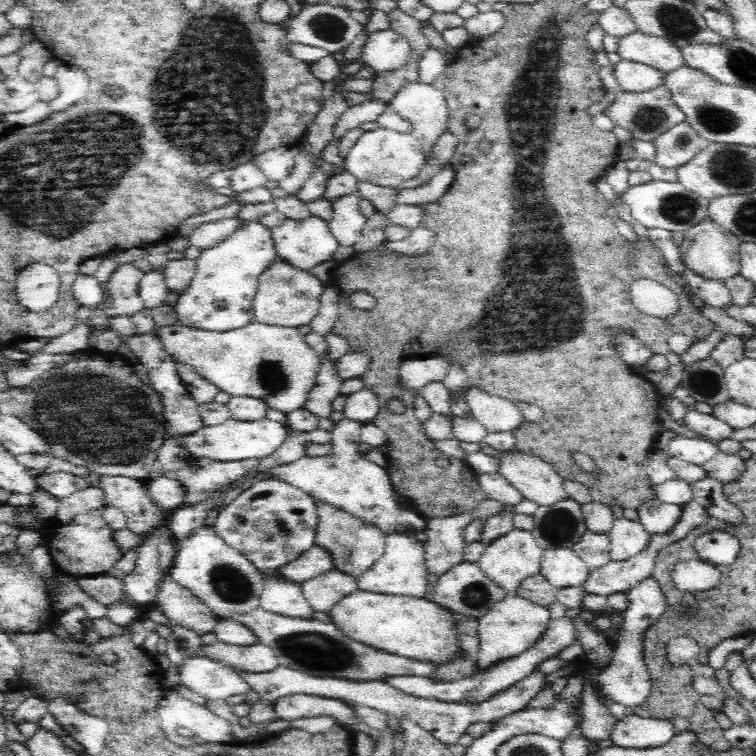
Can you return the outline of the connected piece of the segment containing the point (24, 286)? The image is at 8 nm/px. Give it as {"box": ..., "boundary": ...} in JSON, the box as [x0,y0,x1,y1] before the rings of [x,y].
{"box":[13,265,60,312],"boundary":[[[27,265],[16,276],[13,298],[31,312],[48,310],[57,301],[60,278],[51,266]]]}

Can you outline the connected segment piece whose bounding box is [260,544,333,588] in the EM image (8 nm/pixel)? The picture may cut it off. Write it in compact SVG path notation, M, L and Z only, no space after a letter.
M315 544L285 566L262 570L260 575L263 577L264 582L274 583L275 581L280 581L297 585L301 588L310 580L315 580L315 578L328 573L332 569L332 559L329 558L328 553Z

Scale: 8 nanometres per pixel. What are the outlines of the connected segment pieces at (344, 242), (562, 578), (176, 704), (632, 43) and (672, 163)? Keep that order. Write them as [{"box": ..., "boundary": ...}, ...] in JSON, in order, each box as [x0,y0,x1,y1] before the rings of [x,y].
[{"box":[327,193,367,246],"boundary":[[[352,193],[340,196],[332,202],[334,215],[327,226],[340,246],[354,246],[363,237],[367,223],[360,213],[360,200],[357,193]]]},{"box":[541,549,591,589],"boundary":[[[573,549],[545,551],[541,574],[558,589],[583,587],[591,571]]]},{"box":[158,690,233,744],"boundary":[[[175,690],[166,691],[166,696],[159,701],[158,711],[166,724],[189,728],[208,743],[223,744],[233,732],[228,719],[212,713],[198,702],[182,698]]]},{"box":[617,31,688,74],"boundary":[[[640,31],[626,38],[620,38],[620,48],[617,53],[623,60],[653,66],[665,74],[688,66],[678,45],[666,38]]]},{"box":[654,122,710,169],"boundary":[[[684,122],[672,131],[659,136],[654,144],[658,150],[656,164],[664,168],[678,169],[688,165],[710,143],[688,122]]]}]

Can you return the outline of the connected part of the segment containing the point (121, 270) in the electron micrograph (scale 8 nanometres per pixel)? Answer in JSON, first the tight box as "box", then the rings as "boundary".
{"box":[102,263,147,316],"boundary":[[[122,263],[108,278],[107,289],[113,297],[110,308],[102,310],[104,316],[122,316],[134,314],[144,307],[140,294],[140,282],[147,272],[143,272],[133,263]]]}

